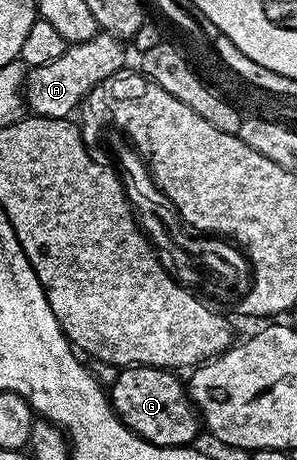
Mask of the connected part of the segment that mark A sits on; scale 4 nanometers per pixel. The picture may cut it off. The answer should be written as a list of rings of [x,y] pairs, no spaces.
[[[97,33],[89,40],[84,42],[76,42],[68,45],[67,50],[61,56],[57,56],[57,60],[53,60],[49,64],[41,64],[34,67],[26,75],[25,83],[25,106],[32,115],[40,118],[66,118],[72,117],[71,113],[78,111],[83,105],[83,99],[97,84],[101,84],[101,80],[105,80],[109,76],[113,76],[119,70],[124,69],[127,54],[123,51],[124,43],[120,39],[115,38],[111,34]]]

